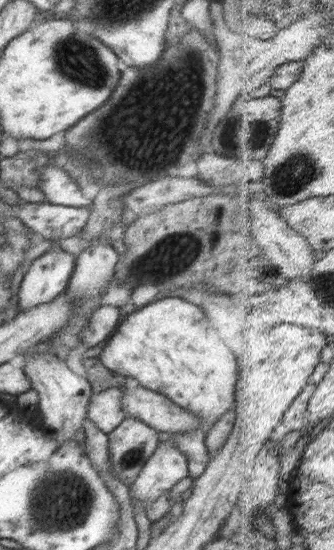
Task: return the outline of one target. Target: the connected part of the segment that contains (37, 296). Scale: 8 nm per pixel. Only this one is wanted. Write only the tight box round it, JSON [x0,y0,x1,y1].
[18,250,75,311]

